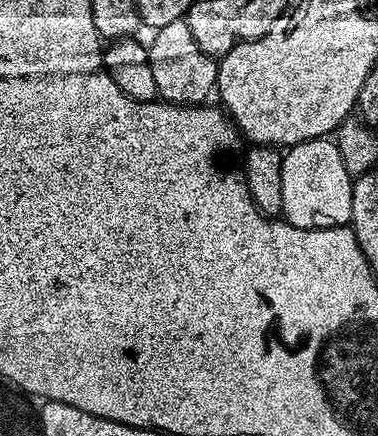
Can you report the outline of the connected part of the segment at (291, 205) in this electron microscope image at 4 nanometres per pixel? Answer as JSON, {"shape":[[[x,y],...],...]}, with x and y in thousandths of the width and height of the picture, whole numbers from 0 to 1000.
{"shape":[[[873,314],[807,321],[749,353],[743,376],[746,498],[765,514],[810,528],[878,528],[929,507],[934,404],[902,367],[894,333]]]}

